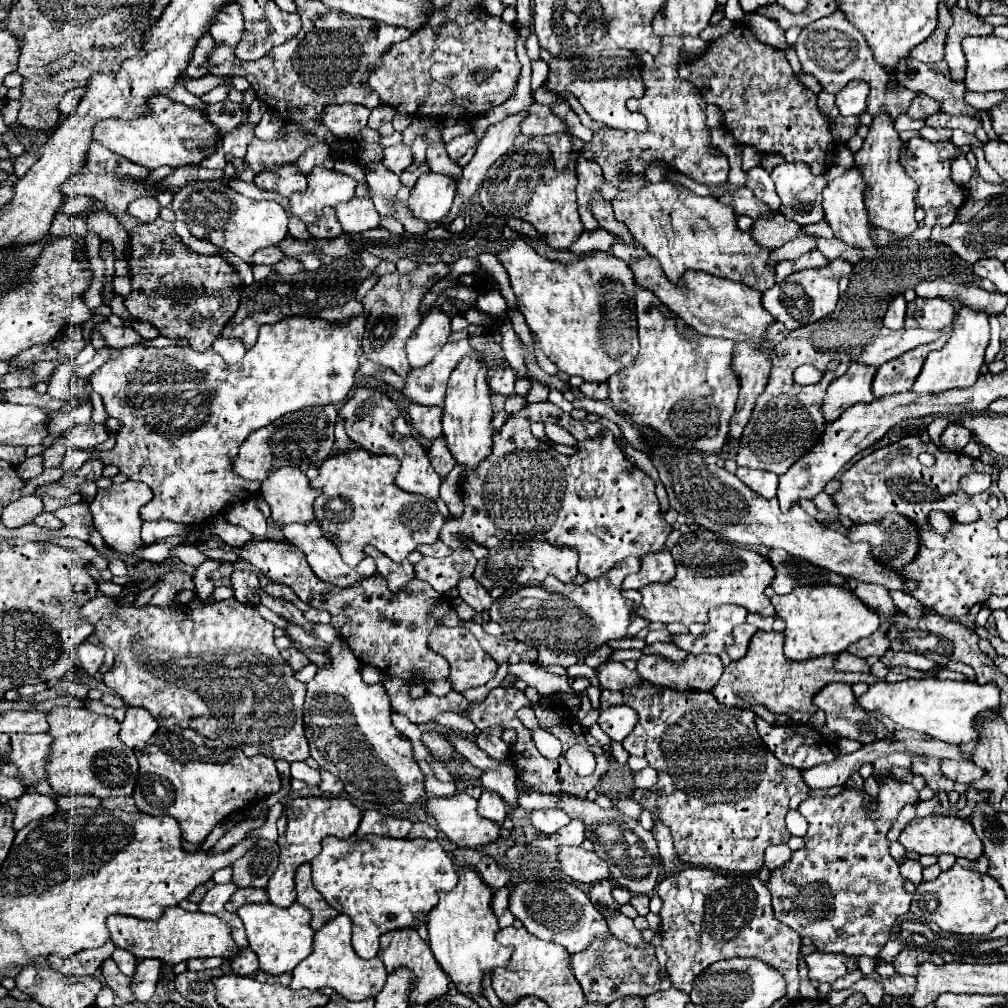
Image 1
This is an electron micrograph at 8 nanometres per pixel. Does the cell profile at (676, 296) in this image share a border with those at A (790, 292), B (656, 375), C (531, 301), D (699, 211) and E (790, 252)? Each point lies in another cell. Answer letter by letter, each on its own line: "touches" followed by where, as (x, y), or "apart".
A: touches (767, 309)
B: touches (662, 302)
C: touches (633, 275)
D: touches (701, 271)
E: apart

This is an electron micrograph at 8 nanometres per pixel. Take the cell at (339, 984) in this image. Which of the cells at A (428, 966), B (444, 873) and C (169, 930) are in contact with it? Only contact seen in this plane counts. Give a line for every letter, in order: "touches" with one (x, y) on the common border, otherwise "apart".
A: touches (383, 964)
B: touches (351, 936)
C: apart

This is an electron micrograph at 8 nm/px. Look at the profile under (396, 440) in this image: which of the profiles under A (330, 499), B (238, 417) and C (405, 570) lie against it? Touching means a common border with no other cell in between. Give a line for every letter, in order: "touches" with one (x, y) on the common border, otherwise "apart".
A: touches (397, 472)
B: touches (348, 395)
C: apart

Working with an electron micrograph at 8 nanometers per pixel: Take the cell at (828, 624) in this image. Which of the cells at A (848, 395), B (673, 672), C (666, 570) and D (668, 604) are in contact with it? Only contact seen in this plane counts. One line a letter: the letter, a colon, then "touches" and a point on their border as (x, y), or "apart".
A: apart
B: apart
C: apart
D: touches (773, 606)

